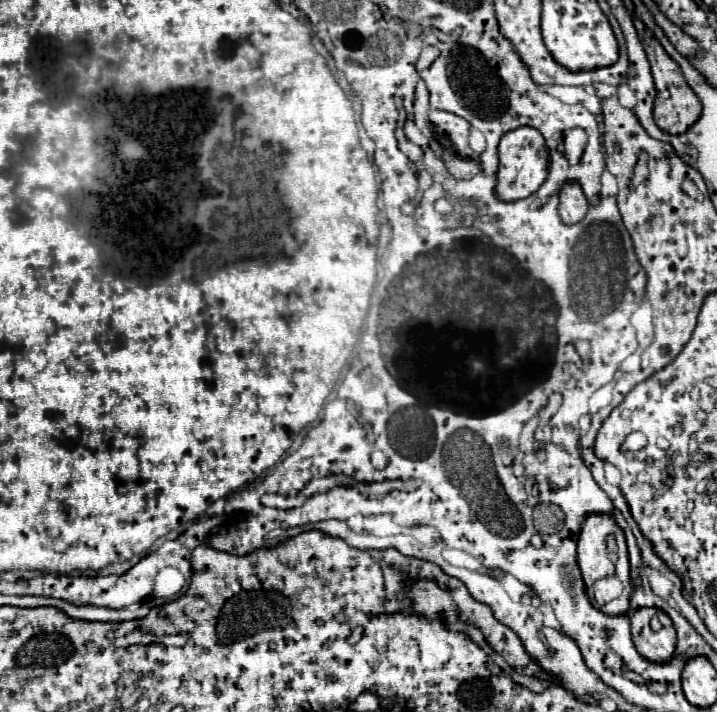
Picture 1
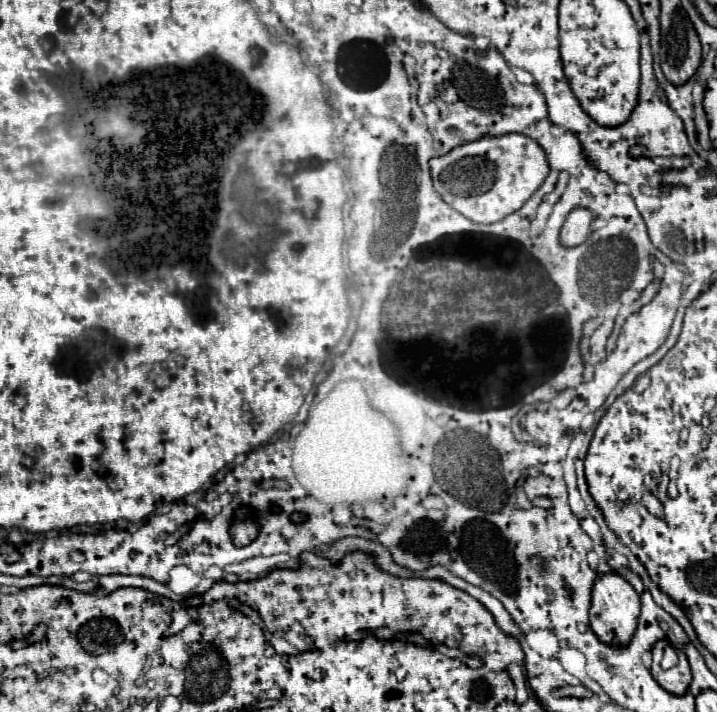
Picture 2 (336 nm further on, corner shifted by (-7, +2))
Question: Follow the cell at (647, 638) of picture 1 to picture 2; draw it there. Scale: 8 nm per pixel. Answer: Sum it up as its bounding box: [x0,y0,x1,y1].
[651,638,691,694]

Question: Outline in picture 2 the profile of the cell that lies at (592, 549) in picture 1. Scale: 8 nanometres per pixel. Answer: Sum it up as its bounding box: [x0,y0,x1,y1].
[589,572,641,646]

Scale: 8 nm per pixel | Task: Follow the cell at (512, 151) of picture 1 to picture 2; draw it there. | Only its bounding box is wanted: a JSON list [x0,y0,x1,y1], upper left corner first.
[431,134,547,224]

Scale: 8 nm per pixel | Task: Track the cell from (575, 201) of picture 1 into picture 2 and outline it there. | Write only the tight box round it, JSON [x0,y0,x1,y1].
[561,208,593,246]

